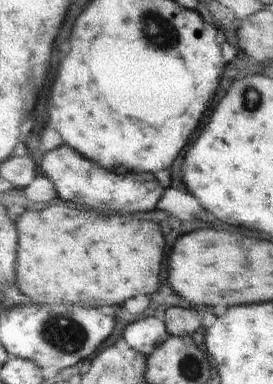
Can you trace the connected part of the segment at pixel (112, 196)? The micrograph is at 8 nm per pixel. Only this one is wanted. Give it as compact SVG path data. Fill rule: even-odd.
M59 146L50 152L46 152L38 164L41 174L54 184L56 194L66 200L80 206L88 206L94 210L104 212L142 212L142 210L154 210L156 202L160 200L162 188L158 180L152 174L134 174L134 172L112 171L106 169L94 160L88 160L82 153L76 152L68 146Z

